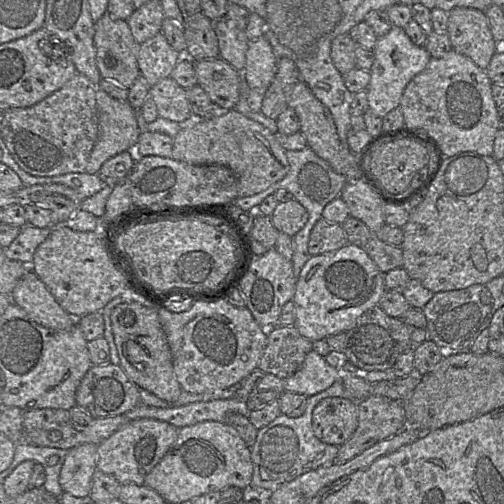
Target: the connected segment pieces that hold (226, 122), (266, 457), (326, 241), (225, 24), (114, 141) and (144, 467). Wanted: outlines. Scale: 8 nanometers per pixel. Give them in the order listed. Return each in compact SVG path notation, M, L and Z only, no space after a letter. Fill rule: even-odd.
M236 110L220 111L211 118L196 119L184 124L174 137L172 159L191 165L223 165L233 170L239 180L238 198L253 196L268 189L286 177L290 165L286 150L279 144L276 135L260 123L251 120Z
M340 379L326 390L307 398L304 413L297 418L280 414L266 426L257 430L255 442L250 447L252 479L249 484L250 496L257 492L272 492L278 486L315 470L336 462L339 446L329 445L318 440L312 429L312 412L315 406L326 398L347 398L347 391Z
M321 218L314 225L308 241L310 256L337 251L348 244L342 224L329 223Z
M226 18L216 21L214 24L219 41L220 58L238 72L243 72L250 43L245 31Z
M97 88L96 104L99 132L85 170L89 174L98 174L103 163L117 154L124 151L133 151L141 134L135 110L127 100L115 99Z
M148 418L131 420L97 445L97 470L114 477L120 484L143 485L145 476L162 459L178 437L175 426Z

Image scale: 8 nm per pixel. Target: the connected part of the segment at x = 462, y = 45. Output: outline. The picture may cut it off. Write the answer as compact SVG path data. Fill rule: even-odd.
M456 7L449 12L447 26L452 50L471 59L479 68L487 70L492 57L501 48L494 40L486 13L473 8Z

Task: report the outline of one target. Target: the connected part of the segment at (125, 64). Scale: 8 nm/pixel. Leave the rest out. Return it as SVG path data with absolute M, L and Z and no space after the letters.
M108 13L95 23L94 46L101 78L126 88L140 76L139 45L127 20L113 19Z

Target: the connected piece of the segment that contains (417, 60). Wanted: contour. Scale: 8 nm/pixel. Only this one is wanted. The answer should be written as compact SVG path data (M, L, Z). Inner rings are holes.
M392 26L391 30L377 39L373 49L374 63L370 70L371 80L367 87L369 110L384 118L389 112L400 107L402 94L409 82L421 73L432 58L425 47L412 43L403 28Z

